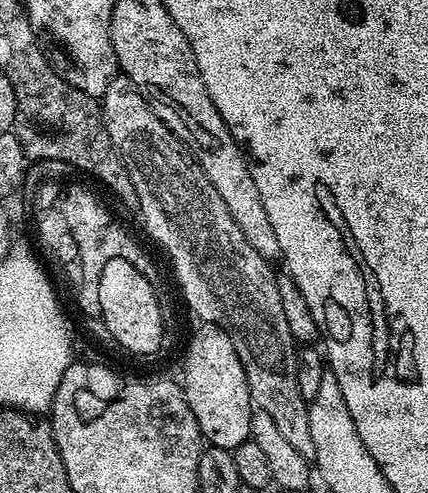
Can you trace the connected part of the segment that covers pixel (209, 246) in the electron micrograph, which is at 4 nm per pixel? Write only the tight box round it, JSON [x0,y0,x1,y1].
[100,76,314,460]

